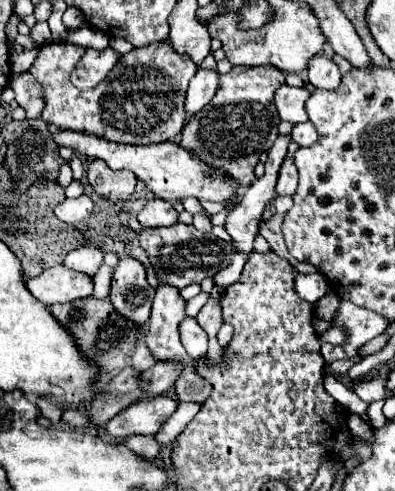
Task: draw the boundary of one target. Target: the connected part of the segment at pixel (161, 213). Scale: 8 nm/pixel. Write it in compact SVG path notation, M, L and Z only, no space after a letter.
M150 199L144 209L138 213L138 221L142 227L168 227L178 221L178 211L172 207L172 203L162 199Z

